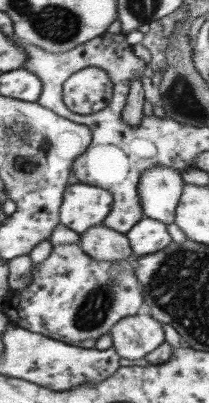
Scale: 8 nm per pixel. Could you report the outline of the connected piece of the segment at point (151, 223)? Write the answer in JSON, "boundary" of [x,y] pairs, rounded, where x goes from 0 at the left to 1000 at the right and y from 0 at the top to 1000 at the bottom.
{"boundary":[[[703,538],[656,551],[598,583],[660,635],[703,635],[799,615],[823,598],[789,553]]]}

